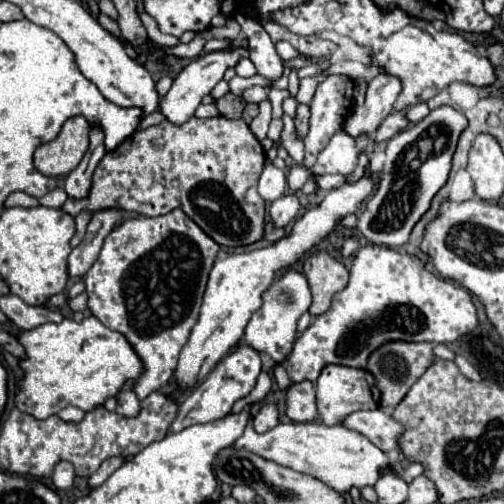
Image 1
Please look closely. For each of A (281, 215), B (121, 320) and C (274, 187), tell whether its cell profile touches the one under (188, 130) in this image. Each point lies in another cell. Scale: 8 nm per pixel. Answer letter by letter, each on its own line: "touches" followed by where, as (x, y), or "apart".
A: touches (266, 212)
B: touches (187, 215)
C: touches (257, 184)

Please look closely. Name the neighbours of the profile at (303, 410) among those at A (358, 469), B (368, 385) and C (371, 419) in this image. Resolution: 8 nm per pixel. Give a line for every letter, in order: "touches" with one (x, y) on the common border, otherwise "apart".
A: touches (301, 421)
B: touches (315, 401)
C: apart

